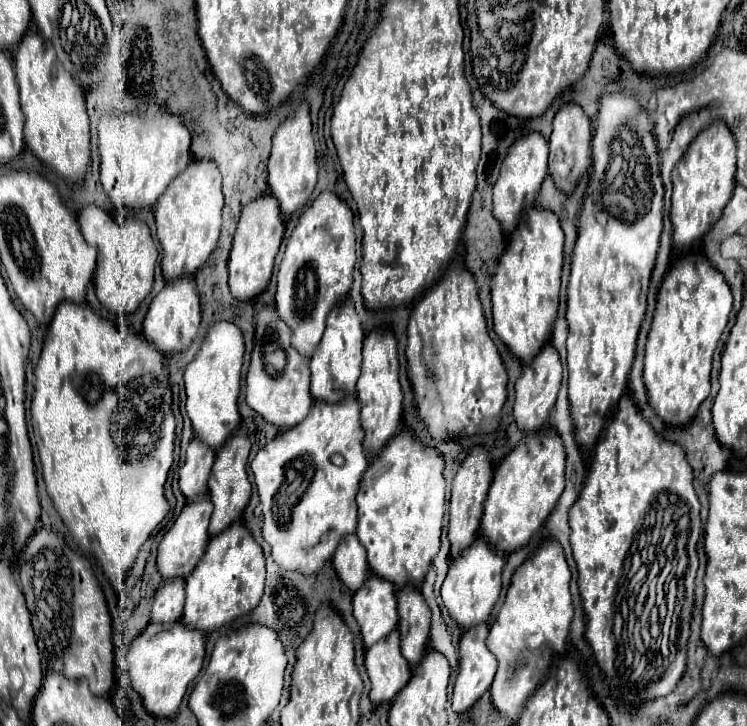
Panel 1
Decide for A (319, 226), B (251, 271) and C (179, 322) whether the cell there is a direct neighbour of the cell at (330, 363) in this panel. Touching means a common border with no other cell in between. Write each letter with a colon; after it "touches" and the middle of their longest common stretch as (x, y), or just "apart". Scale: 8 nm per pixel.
A: touches (325, 325)
B: apart
C: apart

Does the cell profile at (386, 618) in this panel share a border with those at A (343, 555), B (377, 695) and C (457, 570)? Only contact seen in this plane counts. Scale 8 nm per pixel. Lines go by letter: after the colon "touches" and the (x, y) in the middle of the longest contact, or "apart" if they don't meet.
A: touches (362, 582)
B: touches (382, 637)
C: apart

